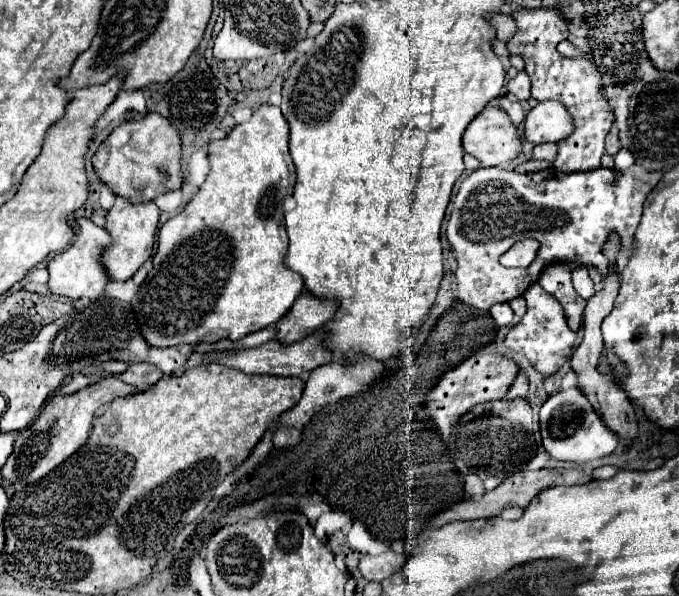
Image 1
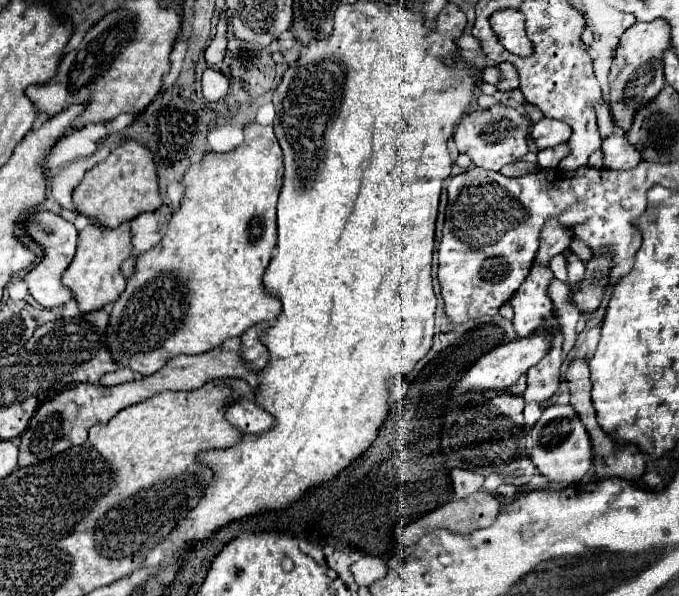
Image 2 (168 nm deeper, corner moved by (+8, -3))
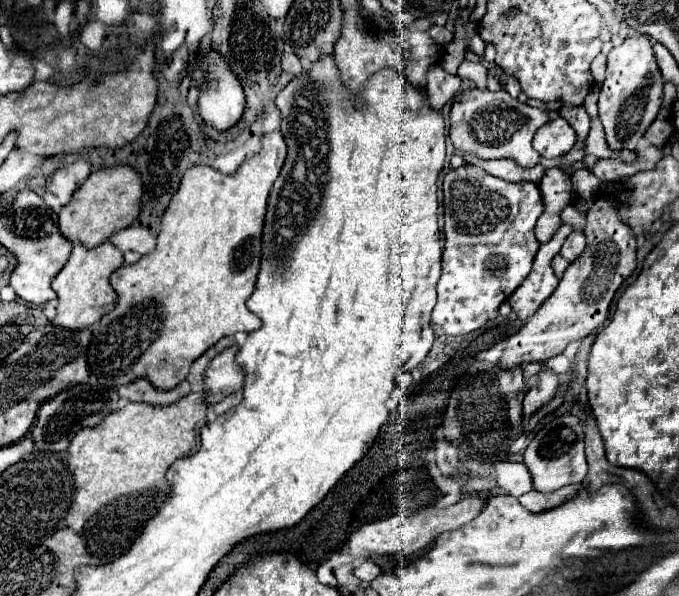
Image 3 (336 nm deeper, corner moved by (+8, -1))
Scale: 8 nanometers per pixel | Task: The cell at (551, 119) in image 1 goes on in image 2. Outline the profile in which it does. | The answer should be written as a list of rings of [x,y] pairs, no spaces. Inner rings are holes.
[[[542,118],[540,122],[536,122],[532,126],[532,140],[534,144],[538,146],[538,150],[544,150],[544,148],[552,148],[552,146],[558,146],[562,142],[568,142],[570,138],[570,130],[568,124],[560,122],[560,120],[552,120],[552,118]]]

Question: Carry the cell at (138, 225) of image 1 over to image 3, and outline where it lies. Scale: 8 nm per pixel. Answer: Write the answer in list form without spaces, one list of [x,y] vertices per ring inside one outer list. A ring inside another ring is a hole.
[[[104,242],[96,248],[86,248],[84,244],[74,244],[66,266],[52,280],[52,288],[58,294],[58,314],[52,322],[62,328],[80,330],[80,328],[92,326],[104,314],[108,314],[112,310],[112,306],[116,306],[116,292],[112,290],[108,278],[116,268],[122,266],[122,262],[124,262],[122,252],[112,242]]]

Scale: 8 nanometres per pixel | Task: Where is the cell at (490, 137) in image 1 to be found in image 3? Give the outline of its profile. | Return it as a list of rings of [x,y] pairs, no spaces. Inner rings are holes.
[[[468,88],[454,100],[450,112],[450,140],[456,150],[478,156],[482,160],[510,158],[524,168],[532,168],[538,164],[540,154],[532,150],[532,136],[540,126],[548,122],[544,110],[532,108],[528,104],[520,104],[506,90],[490,92]]]

